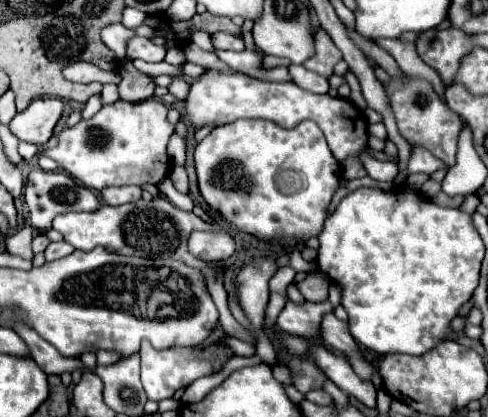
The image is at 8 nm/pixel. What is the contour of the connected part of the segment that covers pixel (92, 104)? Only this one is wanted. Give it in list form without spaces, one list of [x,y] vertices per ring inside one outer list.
[[[95,94],[95,96],[91,96],[91,98],[87,100],[87,104],[85,104],[83,112],[81,112],[81,118],[83,118],[83,120],[91,118],[99,108],[101,108],[101,96],[99,96],[99,94]]]

